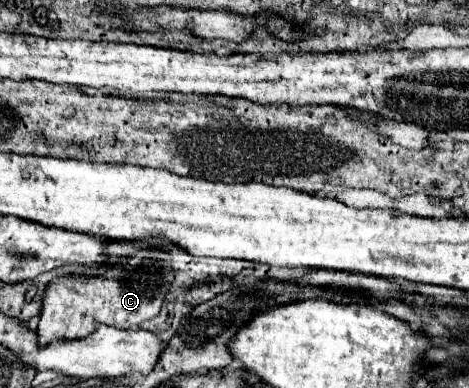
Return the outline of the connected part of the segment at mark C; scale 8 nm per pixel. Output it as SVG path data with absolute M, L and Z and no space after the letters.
M141 249L137 251L135 257L123 259L119 265L113 265L103 277L97 279L85 279L85 277L63 277L57 283L49 285L43 297L43 307L41 307L41 319L37 327L37 341L41 347L63 339L63 341L73 341L73 339L85 339L97 325L111 325L117 329L135 329L139 323L153 319L159 315L159 309L163 305L163 295L169 291L173 281L173 269L171 269L171 257L167 251L161 249Z

